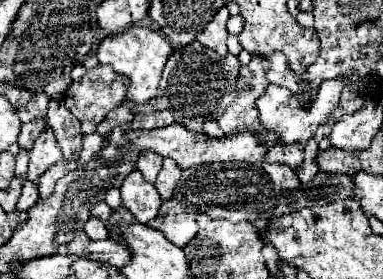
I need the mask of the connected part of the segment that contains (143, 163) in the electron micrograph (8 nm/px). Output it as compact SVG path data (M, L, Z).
M142 152L138 158L138 170L142 172L146 182L154 182L158 172L162 168L162 156L154 154L154 152Z

